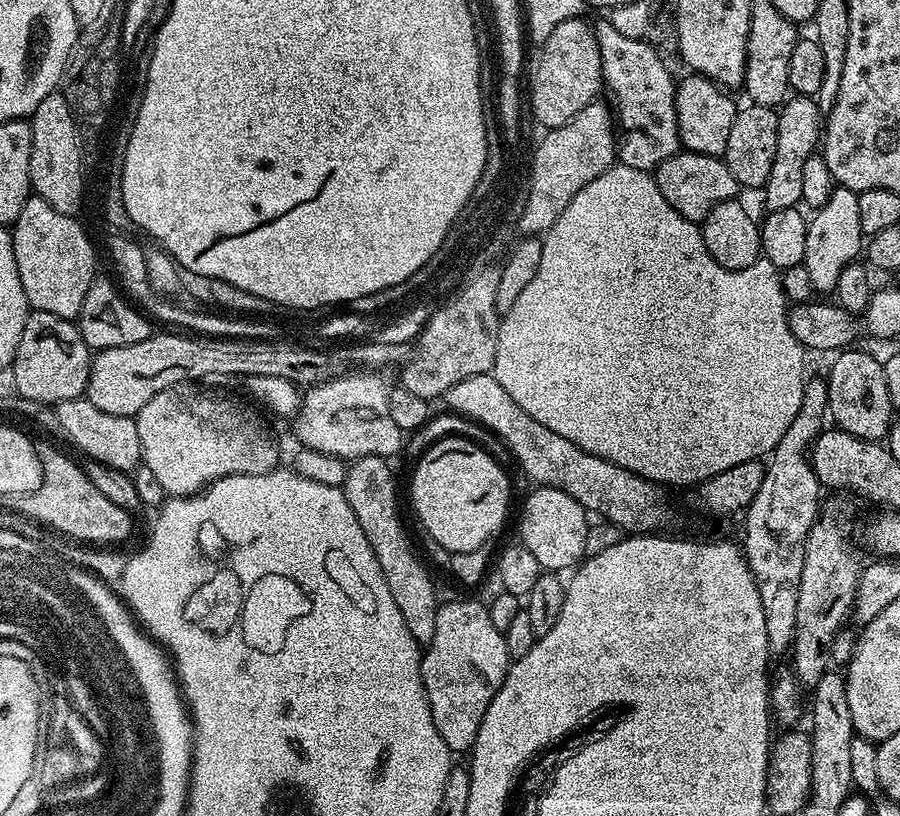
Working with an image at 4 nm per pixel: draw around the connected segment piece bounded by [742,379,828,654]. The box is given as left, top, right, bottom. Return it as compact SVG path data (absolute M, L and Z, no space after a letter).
M809 379L804 385L802 406L798 406L794 422L790 422L786 434L782 434L782 438L772 449L762 486L742 516L742 551L750 566L750 574L754 574L758 598L762 598L762 614L766 614L766 642L768 651L772 654L787 653L796 633L798 582L802 582L806 538L822 507L822 485L812 469L810 449L826 427L827 411L827 383L823 379Z

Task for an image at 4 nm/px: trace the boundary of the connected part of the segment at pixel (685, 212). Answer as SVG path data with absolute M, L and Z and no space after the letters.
M681 150L666 158L654 169L656 185L662 190L662 198L682 214L682 218L703 222L716 204L737 199L738 185L730 170L718 156Z

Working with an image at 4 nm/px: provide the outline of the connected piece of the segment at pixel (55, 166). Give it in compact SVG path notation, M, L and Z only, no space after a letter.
M59 91L51 92L30 117L32 145L30 146L30 182L32 192L40 196L54 210L66 214L76 208L80 197L80 173L76 145L73 144L70 106Z

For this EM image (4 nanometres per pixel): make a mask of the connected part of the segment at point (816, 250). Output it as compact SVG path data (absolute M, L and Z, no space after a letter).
M833 187L830 199L826 206L815 209L811 213L806 230L806 254L802 267L809 276L811 291L835 293L838 274L846 270L848 264L861 255L866 244L866 237L862 230L861 216L858 211L858 198L860 193L842 188Z

